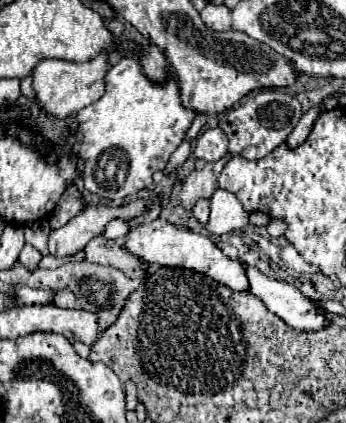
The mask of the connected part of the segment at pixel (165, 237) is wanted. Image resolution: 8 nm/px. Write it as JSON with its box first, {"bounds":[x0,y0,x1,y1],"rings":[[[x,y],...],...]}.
{"bounds":[124,219,248,291],"rings":[[[154,219],[150,223],[142,223],[138,227],[132,227],[124,239],[124,249],[152,265],[160,267],[182,267],[192,269],[198,273],[204,273],[212,277],[214,281],[234,289],[234,291],[248,291],[248,279],[244,277],[244,263],[230,261],[224,257],[224,253],[214,245],[214,241],[202,233],[194,233],[188,229],[180,229],[166,219]]]}

